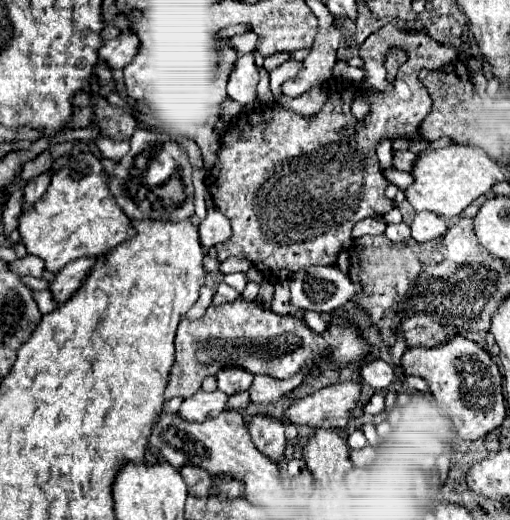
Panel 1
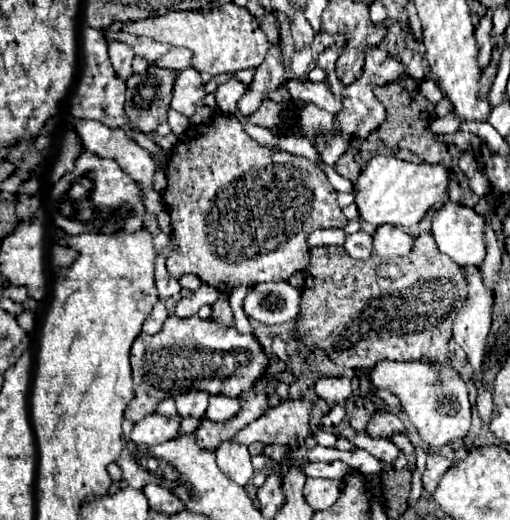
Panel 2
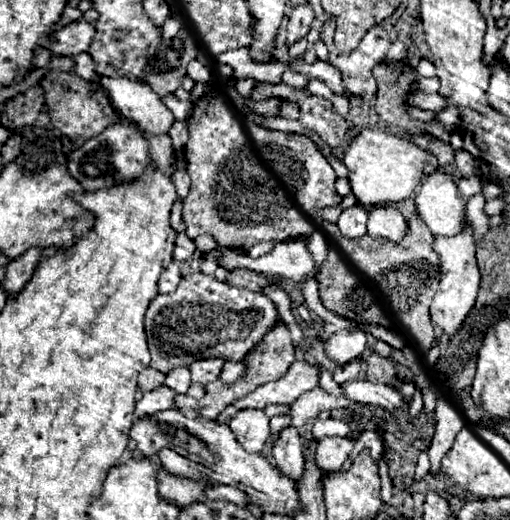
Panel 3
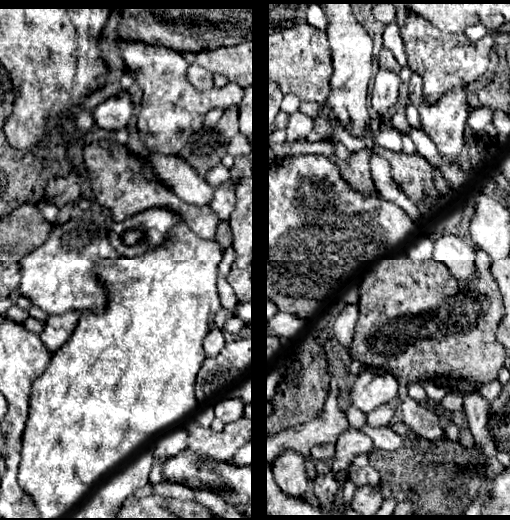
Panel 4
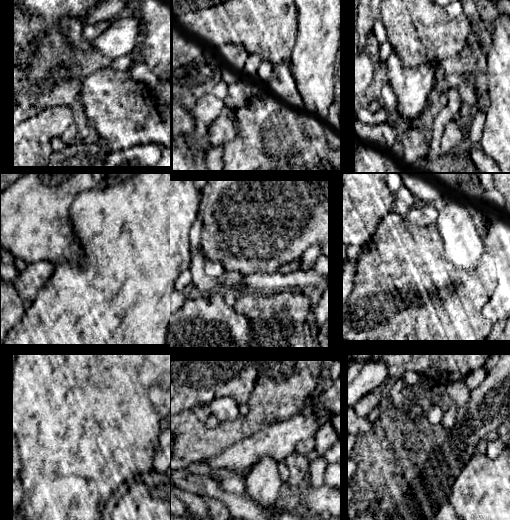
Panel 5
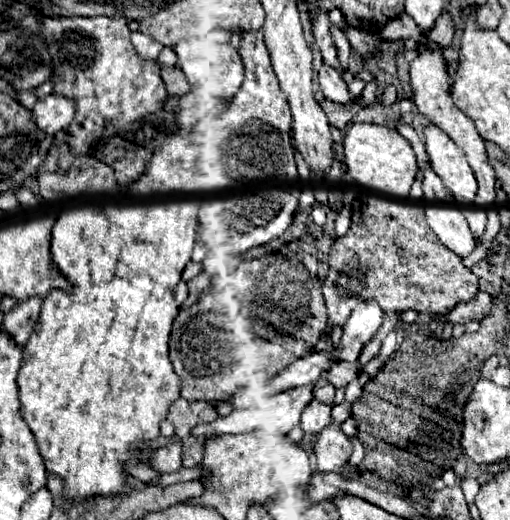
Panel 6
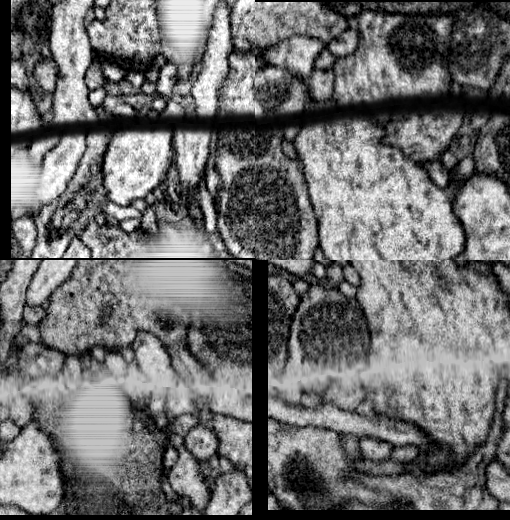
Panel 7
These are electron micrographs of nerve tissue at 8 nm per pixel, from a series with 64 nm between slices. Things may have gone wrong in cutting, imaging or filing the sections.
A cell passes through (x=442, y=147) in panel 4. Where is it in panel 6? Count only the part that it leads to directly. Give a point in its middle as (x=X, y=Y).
(x=364, y=45)

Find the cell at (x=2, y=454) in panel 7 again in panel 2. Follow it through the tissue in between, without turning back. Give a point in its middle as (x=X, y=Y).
(x=492, y=491)

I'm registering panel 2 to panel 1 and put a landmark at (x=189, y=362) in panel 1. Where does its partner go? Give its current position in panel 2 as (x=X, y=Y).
(x=147, y=379)

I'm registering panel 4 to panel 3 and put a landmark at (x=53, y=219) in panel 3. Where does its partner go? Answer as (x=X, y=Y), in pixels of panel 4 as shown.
(x=99, y=277)

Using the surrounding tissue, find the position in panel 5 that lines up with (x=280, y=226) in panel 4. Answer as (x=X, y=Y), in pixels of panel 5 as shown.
(x=250, y=164)

